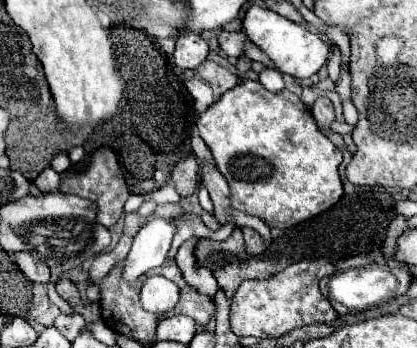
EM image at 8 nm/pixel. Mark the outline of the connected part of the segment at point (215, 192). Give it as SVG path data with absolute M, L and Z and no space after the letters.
M204 160L200 162L200 182L206 186L212 202L214 202L214 216L220 224L232 220L238 228L244 228L244 226L250 226L254 228L264 240L266 240L266 246L269 248L270 242L272 242L272 236L270 236L270 228L260 220L260 218L254 218L254 216L248 216L244 212L238 212L230 206L230 190L228 190L228 182L226 178L218 172L218 168L214 164L210 164L210 160Z

